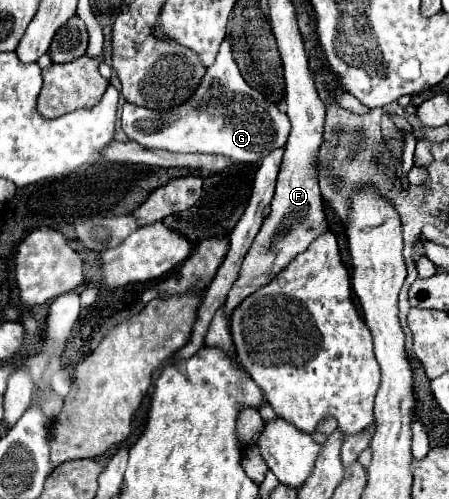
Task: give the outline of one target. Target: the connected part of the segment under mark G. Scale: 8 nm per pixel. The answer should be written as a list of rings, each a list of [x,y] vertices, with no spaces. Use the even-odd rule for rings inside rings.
[[[225,36],[225,40],[219,46],[219,54],[213,62],[213,66],[207,68],[207,74],[203,78],[203,82],[199,84],[199,88],[195,90],[195,94],[191,96],[189,102],[181,104],[179,108],[173,108],[169,112],[153,112],[135,104],[125,102],[123,104],[123,112],[121,112],[121,128],[123,132],[139,142],[141,146],[147,148],[165,148],[171,152],[201,152],[201,154],[221,154],[227,156],[235,162],[247,162],[247,164],[255,164],[261,162],[261,158],[265,158],[269,152],[283,148],[287,138],[289,138],[289,130],[291,124],[287,122],[287,114],[281,112],[277,108],[277,104],[269,102],[261,92],[253,90],[241,76],[235,60],[233,60],[233,38]]]

